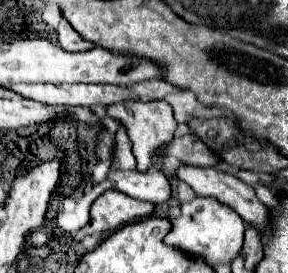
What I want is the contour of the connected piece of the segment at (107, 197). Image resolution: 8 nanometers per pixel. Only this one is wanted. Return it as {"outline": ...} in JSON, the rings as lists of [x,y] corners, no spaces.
{"outline":[[[119,191],[103,193],[91,207],[91,221],[73,237],[81,241],[85,235],[103,233],[119,229],[123,223],[133,223],[137,219],[149,217],[153,213],[153,203],[131,199]]]}

